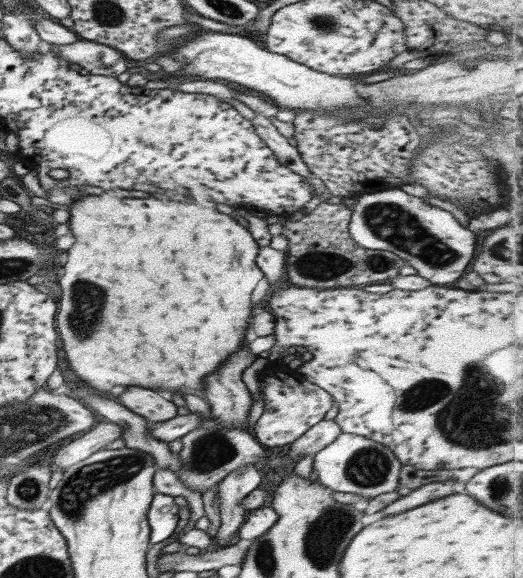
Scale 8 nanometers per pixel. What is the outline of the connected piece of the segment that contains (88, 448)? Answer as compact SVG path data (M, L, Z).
M100 423L96 427L77 435L68 444L61 446L51 457L51 464L65 471L70 465L92 455L95 451L102 449L107 443L121 438L121 428L114 423Z

